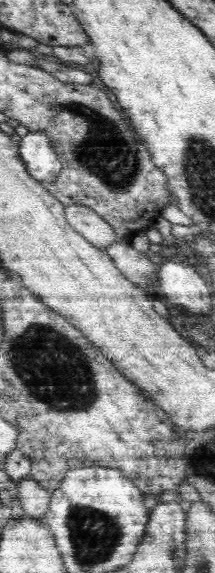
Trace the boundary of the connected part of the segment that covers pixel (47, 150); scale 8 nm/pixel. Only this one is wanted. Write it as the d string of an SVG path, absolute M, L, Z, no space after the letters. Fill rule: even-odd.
M29 131L21 137L18 154L28 174L32 174L40 183L53 182L58 177L62 164L46 132Z

